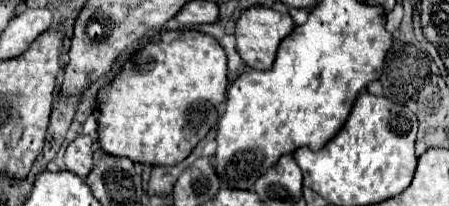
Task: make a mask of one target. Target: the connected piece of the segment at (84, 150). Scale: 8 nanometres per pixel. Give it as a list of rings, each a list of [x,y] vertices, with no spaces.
[[[79,135],[69,143],[65,151],[65,165],[69,171],[85,179],[93,167],[93,139],[89,135]]]

